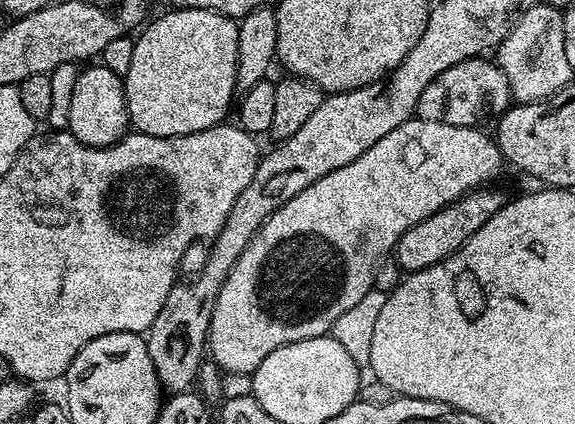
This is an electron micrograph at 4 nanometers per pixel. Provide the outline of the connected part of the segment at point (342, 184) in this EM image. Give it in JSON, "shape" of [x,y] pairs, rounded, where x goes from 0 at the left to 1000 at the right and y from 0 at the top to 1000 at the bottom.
{"shape":[[[729,278],[708,283],[704,292],[692,297],[692,307],[678,307],[678,316],[671,316],[671,325],[664,325],[664,335],[650,335],[650,344],[643,344],[643,354],[637,354],[630,363],[630,373],[616,373],[616,382],[609,382],[609,392],[595,392],[595,401],[581,401],[574,410],[567,410],[567,420],[553,420],[553,429],[532,439],[532,448],[525,448],[525,458],[511,458],[511,467],[504,467],[504,476],[492,481],[470,517],[459,521],[449,552],[442,552],[435,580],[428,580],[428,590],[421,590],[407,637],[400,637],[400,646],[372,712],[358,814],[358,830],[367,856],[381,863],[384,880],[440,880],[456,854],[456,844],[463,844],[463,835],[477,835],[477,825],[483,825],[504,807],[525,807],[532,797],[572,790],[581,759],[588,759],[590,745],[602,741],[602,731],[616,724],[638,689],[649,686],[654,644],[664,616],[673,606],[668,601],[673,594],[677,601],[687,587],[699,552],[706,552],[706,542],[727,533],[727,524],[734,524],[741,514],[748,514],[748,505],[783,486],[812,453],[821,453],[837,439],[854,436],[861,427],[856,422],[868,410],[870,394],[878,394],[880,380],[870,366],[870,347],[863,340],[861,328],[850,314],[847,321],[845,314],[835,309],[842,307],[833,300],[776,297],[776,288],[748,288]]]}

